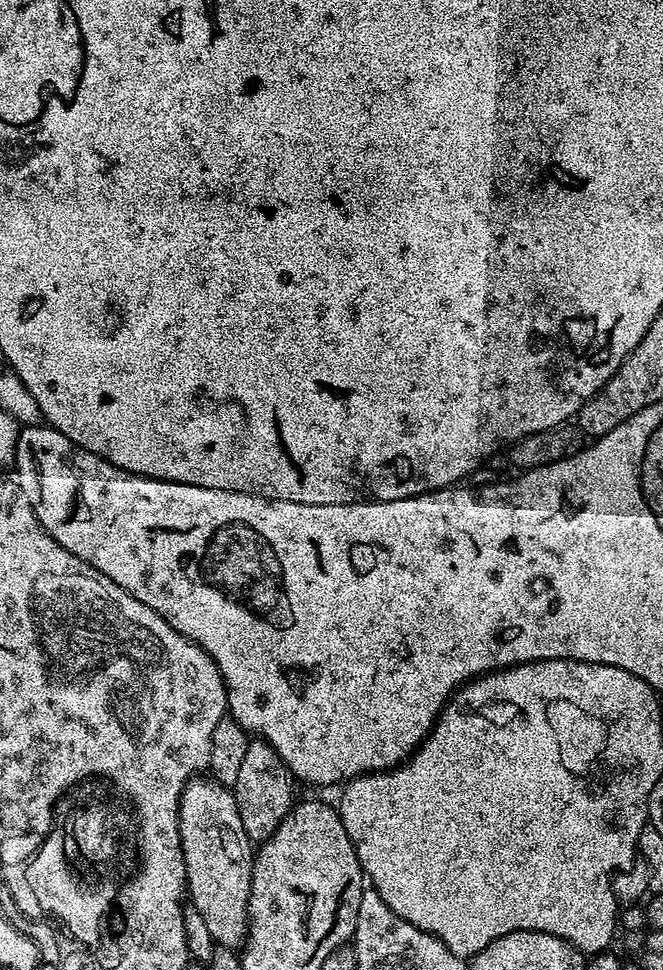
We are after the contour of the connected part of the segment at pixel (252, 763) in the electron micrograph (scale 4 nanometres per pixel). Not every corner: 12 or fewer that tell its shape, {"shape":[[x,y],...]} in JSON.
{"shape":[[249,739],[234,791],[253,842],[268,840],[294,803],[294,777]]}

